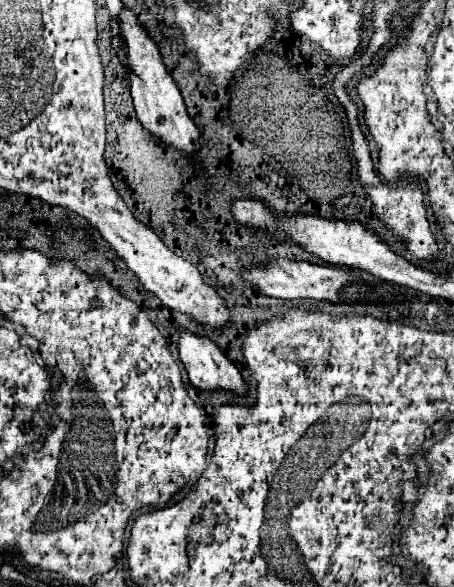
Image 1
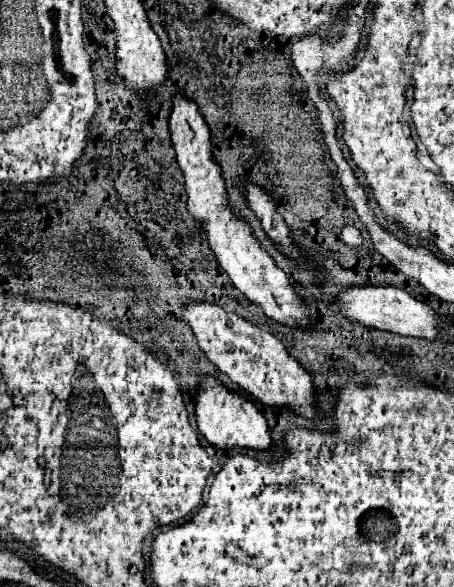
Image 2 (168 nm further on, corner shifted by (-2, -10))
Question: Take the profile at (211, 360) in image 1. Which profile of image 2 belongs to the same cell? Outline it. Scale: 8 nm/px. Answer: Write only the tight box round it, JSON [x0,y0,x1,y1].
[196,375,272,449]

